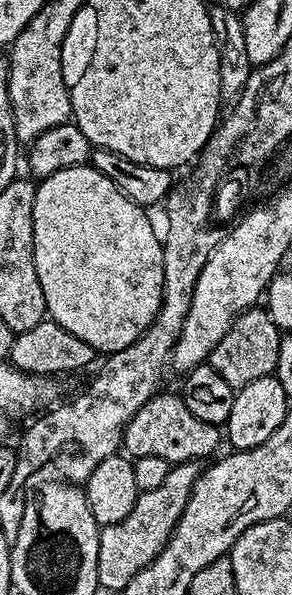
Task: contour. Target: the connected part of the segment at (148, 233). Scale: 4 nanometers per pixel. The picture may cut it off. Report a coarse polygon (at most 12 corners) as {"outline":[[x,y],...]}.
{"outline":[[92,164],[37,185],[48,316],[98,354],[163,299],[163,241]]}

